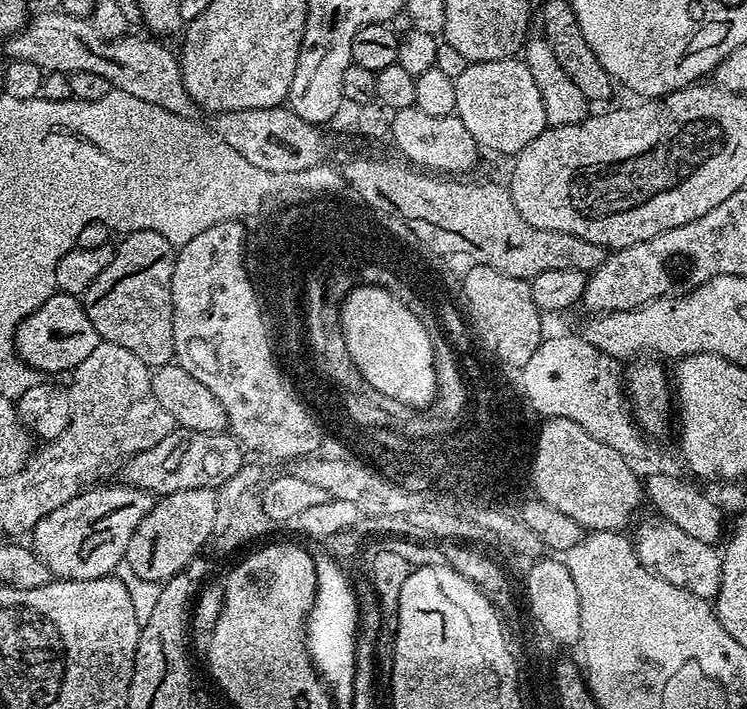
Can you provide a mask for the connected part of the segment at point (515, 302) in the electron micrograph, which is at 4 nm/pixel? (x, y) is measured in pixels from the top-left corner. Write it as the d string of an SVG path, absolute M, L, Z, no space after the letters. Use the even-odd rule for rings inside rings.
M473 263L466 271L464 285L473 311L469 319L479 329L477 338L484 339L487 348L492 349L492 360L499 357L500 366L519 370L520 361L527 362L542 344L542 313L534 302L529 281L510 278L510 274L502 274L485 264Z

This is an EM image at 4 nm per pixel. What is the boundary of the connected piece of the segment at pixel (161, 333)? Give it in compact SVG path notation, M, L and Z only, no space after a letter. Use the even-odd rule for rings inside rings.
M131 278L124 280L119 288L109 287L101 300L90 304L90 312L100 329L101 337L109 344L121 344L132 349L149 365L173 363L178 327L175 324L177 312L172 304L172 290L152 290L144 288L142 284L136 286L136 282L140 280Z

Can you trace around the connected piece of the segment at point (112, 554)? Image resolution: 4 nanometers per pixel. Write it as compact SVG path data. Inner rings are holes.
M116 482L113 488L92 488L58 506L30 533L31 547L61 580L94 580L111 576L129 555L132 535L154 503L153 493Z

